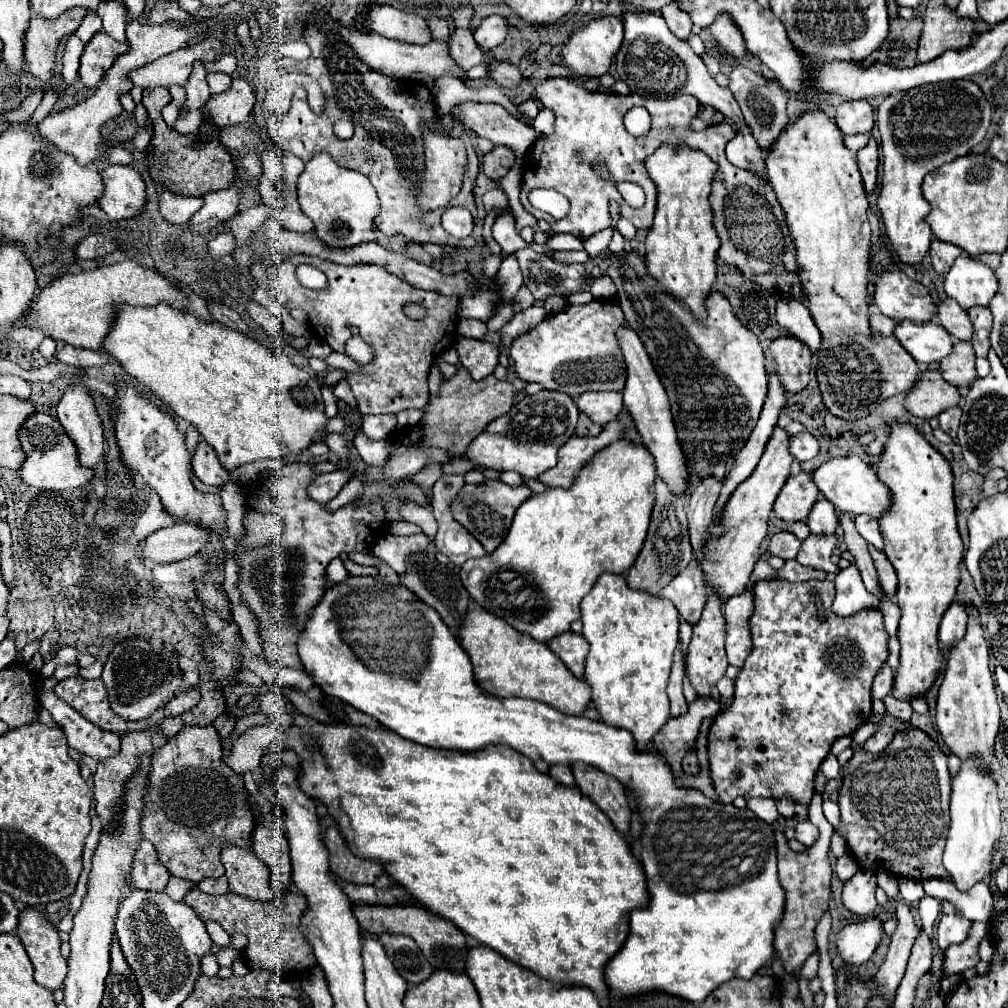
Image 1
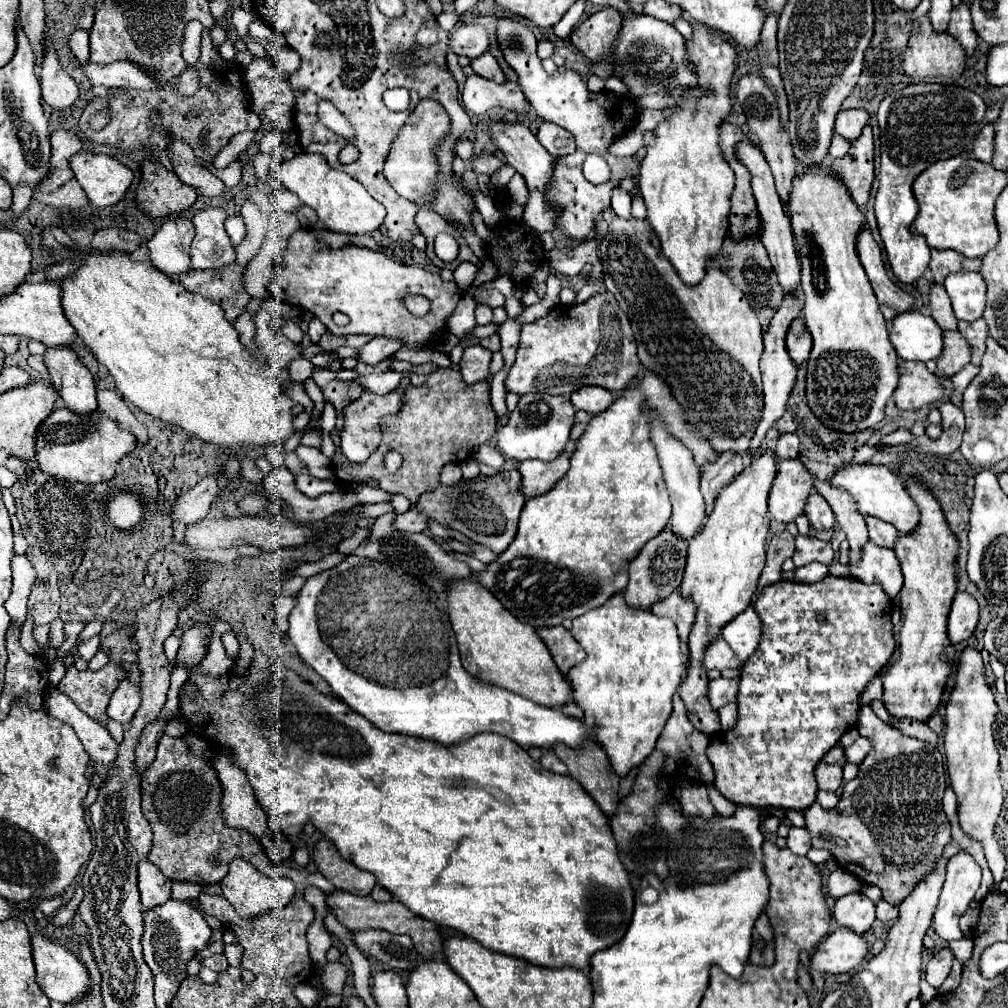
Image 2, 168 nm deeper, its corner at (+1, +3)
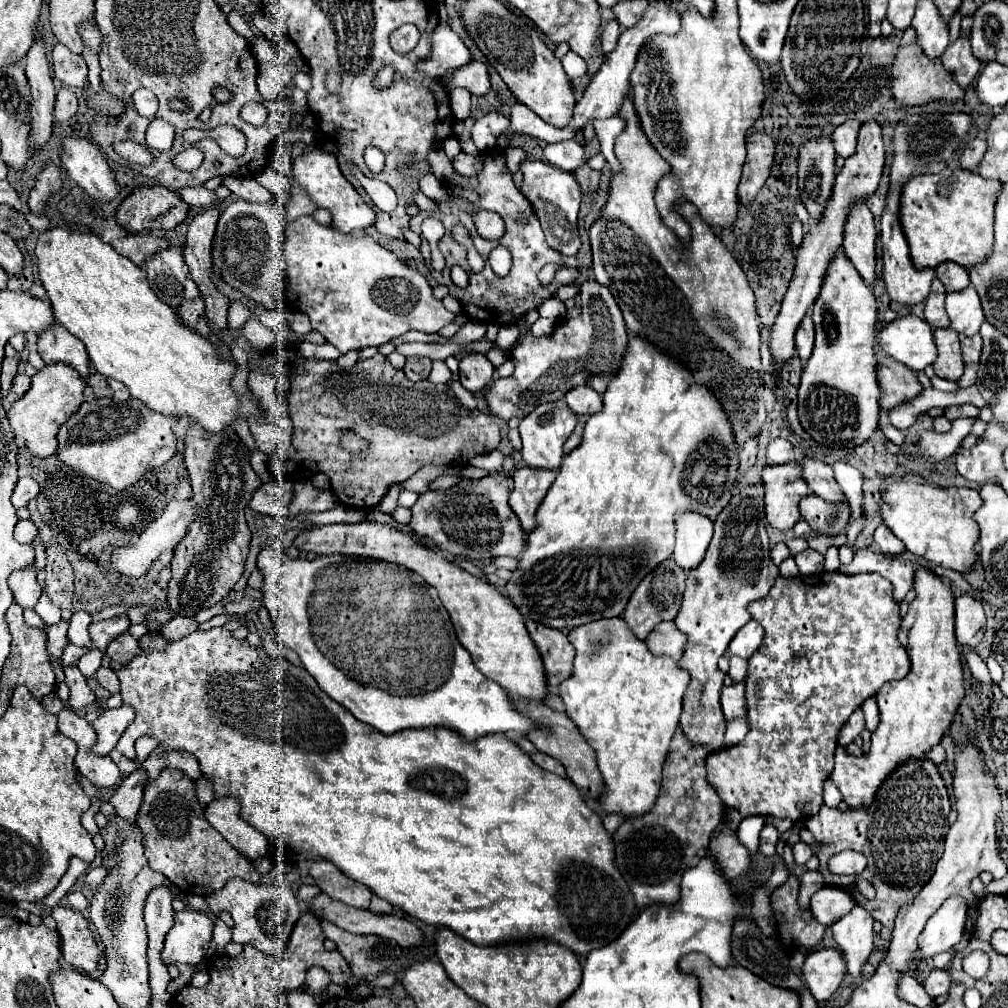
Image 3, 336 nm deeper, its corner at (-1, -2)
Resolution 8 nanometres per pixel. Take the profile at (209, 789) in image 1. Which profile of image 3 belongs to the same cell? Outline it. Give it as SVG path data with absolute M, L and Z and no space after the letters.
M165 767L157 779L149 781L137 813L137 825L145 835L145 855L151 869L165 875L187 895L209 897L223 889L231 877L263 883L263 875L253 861L235 851L205 819L205 807L197 799L195 781L179 769Z

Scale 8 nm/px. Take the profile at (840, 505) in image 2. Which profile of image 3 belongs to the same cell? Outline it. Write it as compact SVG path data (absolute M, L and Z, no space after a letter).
M805 459L803 461L803 477L805 477L807 485L811 487L811 491L815 495L823 497L825 501L831 501L831 503L845 501L845 495L833 477L831 465L827 465L823 461L815 461L815 459Z

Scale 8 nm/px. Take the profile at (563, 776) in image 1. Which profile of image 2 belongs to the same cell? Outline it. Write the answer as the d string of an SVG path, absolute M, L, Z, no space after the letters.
M551 750L543 752L543 756L539 758L539 762L541 762L543 768L547 768L547 770L551 770L551 772L555 772L555 774L567 774L567 766L565 766Z

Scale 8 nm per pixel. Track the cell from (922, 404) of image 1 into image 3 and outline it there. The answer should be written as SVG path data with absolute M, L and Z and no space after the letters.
M879 353L877 361L879 361L877 375L883 387L879 405L883 409L895 409L907 401L913 401L923 393L923 385L919 383L915 371L907 369L899 361L893 361L893 357L887 357L885 353Z

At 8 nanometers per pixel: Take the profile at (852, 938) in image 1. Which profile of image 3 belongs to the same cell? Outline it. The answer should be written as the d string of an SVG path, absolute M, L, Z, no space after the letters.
M835 947L817 949L807 955L803 965L803 977L817 1001L827 1001L841 985L847 973L843 951Z

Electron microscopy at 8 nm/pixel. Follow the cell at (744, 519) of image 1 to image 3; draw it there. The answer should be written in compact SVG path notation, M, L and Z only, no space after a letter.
M761 483L747 485L731 497L729 505L715 519L715 533L703 561L687 573L687 587L675 617L675 625L689 637L679 661L691 675L691 683L683 697L681 725L693 745L707 745L713 751L725 747L725 719L719 705L725 675L717 669L717 661L733 635L751 621L747 605L765 597L779 577L779 567L769 557L769 535L765 531L763 509Z

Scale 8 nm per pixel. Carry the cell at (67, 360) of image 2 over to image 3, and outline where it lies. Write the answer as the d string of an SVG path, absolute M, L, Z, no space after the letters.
M55 323L47 331L43 331L39 335L37 347L39 347L41 359L47 365L65 363L73 367L77 373L81 373L83 379L89 377L89 359L87 359L85 345L77 337L73 337L65 327Z

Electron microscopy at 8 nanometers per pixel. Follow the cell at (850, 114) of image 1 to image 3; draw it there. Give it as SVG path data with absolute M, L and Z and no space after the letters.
M845 121L843 125L839 125L831 139L835 143L835 151L837 155L841 157L849 157L851 153L855 153L855 147L857 147L857 133L861 129L861 121Z

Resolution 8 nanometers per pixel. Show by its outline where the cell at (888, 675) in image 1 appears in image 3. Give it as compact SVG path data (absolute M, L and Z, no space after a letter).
M859 707L857 711L851 713L849 721L843 725L841 733L839 733L839 745L849 745L857 735L861 735L861 731L865 729L865 717L863 717L863 709Z

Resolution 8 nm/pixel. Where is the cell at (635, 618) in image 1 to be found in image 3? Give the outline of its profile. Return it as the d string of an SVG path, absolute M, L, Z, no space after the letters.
M623 617L601 619L591 625L581 625L579 629L571 629L569 641L573 643L577 655L573 675L559 685L559 695L565 701L567 715L575 721L581 735L597 753L597 765L605 781L601 805L607 813L625 813L627 817L639 817L653 807L659 795L661 767L669 751L673 733L679 725L681 699L689 685L689 675L673 657L655 657L647 649L647 643L631 633Z

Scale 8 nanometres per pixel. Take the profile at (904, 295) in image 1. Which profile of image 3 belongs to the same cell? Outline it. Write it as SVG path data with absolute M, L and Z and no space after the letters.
M857 203L851 207L845 223L843 249L869 287L875 283L875 241L877 231L873 225L873 215L865 203Z

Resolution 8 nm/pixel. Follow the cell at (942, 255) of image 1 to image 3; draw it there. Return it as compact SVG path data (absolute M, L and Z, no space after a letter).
M941 263L935 267L939 281L945 285L947 291L959 291L969 287L969 271L965 267L961 267L959 263Z

